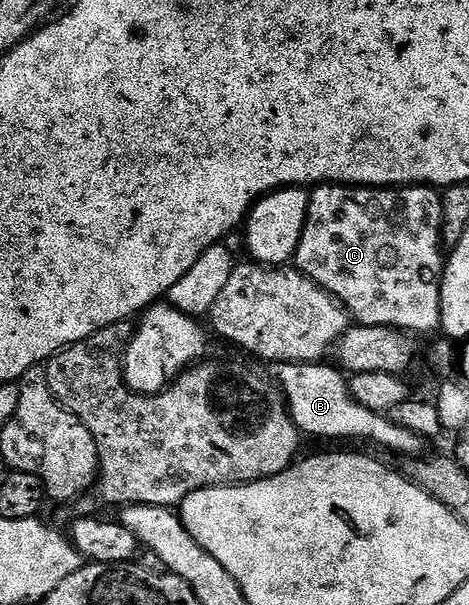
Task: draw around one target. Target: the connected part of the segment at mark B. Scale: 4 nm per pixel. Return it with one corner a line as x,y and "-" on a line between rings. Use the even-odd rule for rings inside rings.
278,362
274,366
277,378
275,381
282,391
282,398
286,403
288,415
292,417
292,422
301,435
308,437
309,434
312,438
341,438
344,442
373,442
374,445
381,446
382,449
389,450
392,454
416,454
412,456
420,456
425,453
425,439
421,438
419,434
402,428
391,417
358,404
352,398
345,375
335,365
332,365
333,367
324,365
308,362

